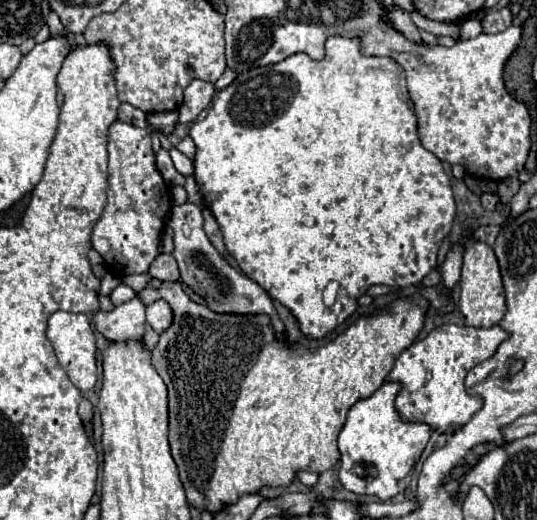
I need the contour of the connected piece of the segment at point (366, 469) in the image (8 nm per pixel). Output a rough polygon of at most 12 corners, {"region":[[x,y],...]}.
{"region":[[400,384],[356,402],[340,482],[392,500],[430,440],[394,410]]}

